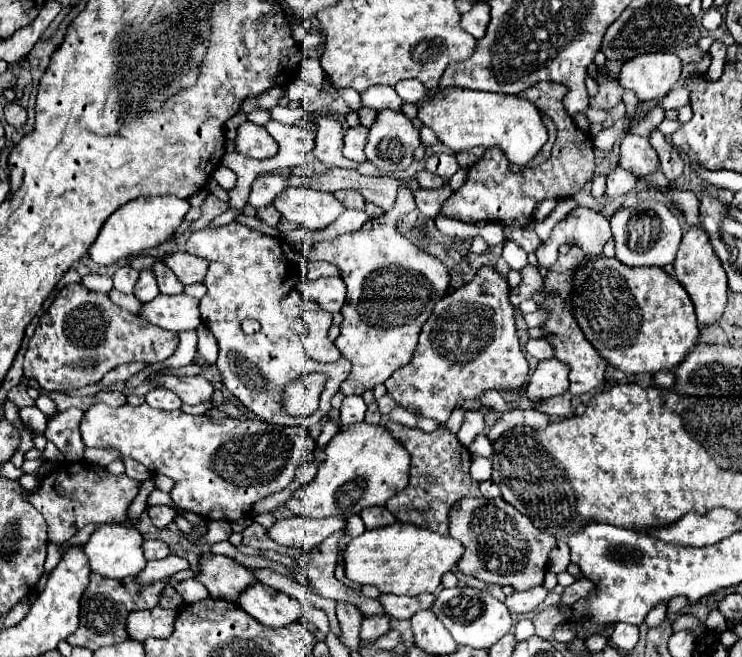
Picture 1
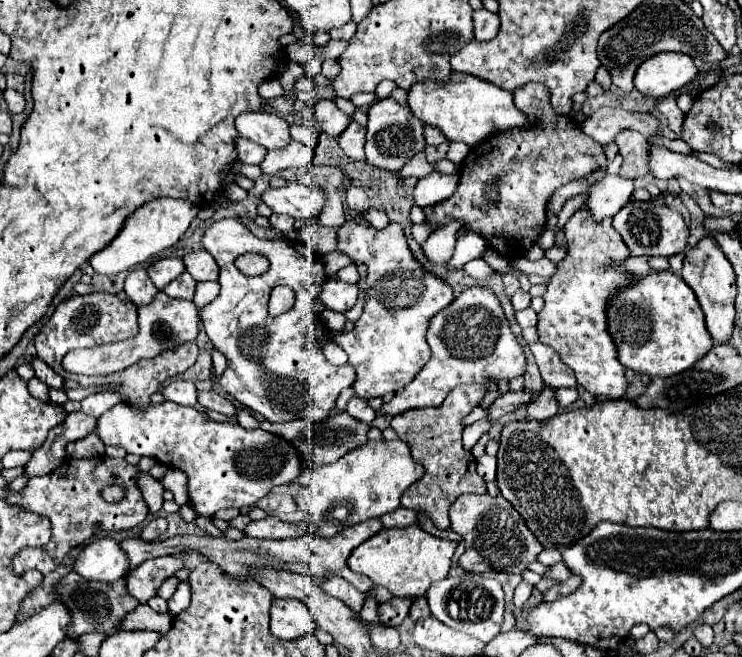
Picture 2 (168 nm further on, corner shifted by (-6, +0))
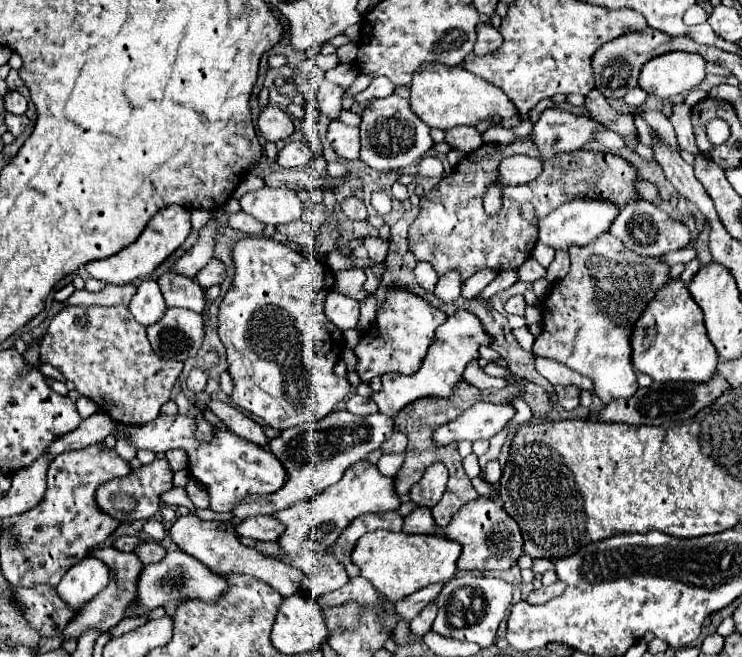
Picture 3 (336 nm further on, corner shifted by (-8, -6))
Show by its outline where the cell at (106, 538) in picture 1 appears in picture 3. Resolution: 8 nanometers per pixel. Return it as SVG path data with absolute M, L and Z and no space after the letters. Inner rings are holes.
M87 556L83 562L71 566L61 578L57 592L71 606L81 608L85 602L93 600L109 584L109 568L95 556Z

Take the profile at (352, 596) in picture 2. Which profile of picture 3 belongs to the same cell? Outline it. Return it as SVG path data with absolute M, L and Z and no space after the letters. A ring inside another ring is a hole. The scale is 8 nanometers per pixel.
M363 460L359 466L351 466L347 474L335 484L317 494L311 500L297 502L295 506L283 508L273 514L279 522L285 524L285 532L279 538L279 546L287 552L287 564L299 568L305 574L305 586L313 596L323 596L333 590L343 588L349 582L345 568L325 556L325 548L335 544L339 534L361 514L369 512L391 512L399 510L401 500L395 492L395 476L383 476L377 464Z

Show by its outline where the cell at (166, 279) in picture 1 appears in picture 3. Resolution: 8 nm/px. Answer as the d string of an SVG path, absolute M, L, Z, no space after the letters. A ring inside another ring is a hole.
M167 272L157 280L157 284L163 292L167 306L189 308L199 314L203 312L205 294L203 294L203 288L193 278L185 278L185 276L177 276L177 274Z

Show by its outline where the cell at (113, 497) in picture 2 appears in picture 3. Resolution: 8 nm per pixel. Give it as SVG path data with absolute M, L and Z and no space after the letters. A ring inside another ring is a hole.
M153 460L151 464L143 466L141 470L133 470L125 478L117 478L111 482L105 482L99 486L95 498L103 512L107 512L113 518L119 518L119 522L133 522L133 520L147 520L159 510L159 494L173 488L173 472L167 464L167 460Z

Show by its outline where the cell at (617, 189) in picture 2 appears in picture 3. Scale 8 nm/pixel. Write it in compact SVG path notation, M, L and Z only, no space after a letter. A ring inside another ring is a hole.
M573 198L571 202L553 210L547 218L539 220L539 240L555 250L567 250L571 244L585 246L609 232L611 222L617 218L619 210L621 206L605 202L603 198Z

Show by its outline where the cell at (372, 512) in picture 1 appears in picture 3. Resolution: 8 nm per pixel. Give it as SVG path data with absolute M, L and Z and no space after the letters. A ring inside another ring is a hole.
M415 508L411 514L407 514L403 518L403 532L409 534L433 534L433 518L431 518L431 510L429 508Z

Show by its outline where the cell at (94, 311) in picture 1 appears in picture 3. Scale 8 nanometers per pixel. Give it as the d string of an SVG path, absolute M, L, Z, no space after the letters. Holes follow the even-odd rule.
M67 306L63 308L49 324L47 334L43 336L43 342L39 346L41 362L55 366L65 380L71 380L75 384L75 390L99 404L103 412L107 412L113 420L121 424L147 424L153 422L159 416L159 408L169 400L171 388L175 380L179 378L183 364L175 360L163 360L159 358L147 340L145 326L139 326L135 318L131 318L129 308L115 306Z

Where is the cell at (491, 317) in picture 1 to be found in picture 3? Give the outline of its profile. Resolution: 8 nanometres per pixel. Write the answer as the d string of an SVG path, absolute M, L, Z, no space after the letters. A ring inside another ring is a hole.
M457 310L435 332L435 342L429 346L429 352L417 374L413 376L385 374L385 378L381 378L383 392L373 394L379 412L389 418L395 418L399 410L403 410L407 404L419 398L451 398L451 394L455 394L455 386L463 380L465 366L481 358L479 356L481 346L491 346L491 336L487 334L487 330L483 330L483 322L479 322L479 318L469 310Z

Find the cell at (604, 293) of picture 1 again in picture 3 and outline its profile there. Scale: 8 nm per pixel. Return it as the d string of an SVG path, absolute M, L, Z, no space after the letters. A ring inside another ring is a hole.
M671 280L655 292L655 298L649 302L649 306L633 326L631 350L633 368L641 374L649 374L657 382L705 382L707 378L711 378L711 374L715 374L719 360L717 350L705 332L703 312L681 280Z

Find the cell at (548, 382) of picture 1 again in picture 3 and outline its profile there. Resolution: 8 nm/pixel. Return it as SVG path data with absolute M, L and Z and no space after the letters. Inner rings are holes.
M475 404L467 408L459 418L447 422L439 430L435 430L435 442L445 446L449 442L461 440L489 440L497 432L501 432L507 422L515 416L515 408L511 404Z

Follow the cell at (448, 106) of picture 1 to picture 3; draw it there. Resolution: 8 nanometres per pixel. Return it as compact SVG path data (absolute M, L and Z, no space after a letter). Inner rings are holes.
M431 64L419 68L413 74L409 104L421 122L425 122L431 128L439 128L443 132L457 126L475 126L479 120L487 120L493 116L499 116L501 120L519 116L519 110L503 94L503 90L499 90L491 82L471 74L461 66L447 68L447 66Z

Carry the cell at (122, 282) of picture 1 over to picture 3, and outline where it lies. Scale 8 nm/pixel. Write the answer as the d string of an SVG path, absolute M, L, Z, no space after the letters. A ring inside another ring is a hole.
M151 278L143 280L137 286L137 292L129 304L129 310L135 316L135 320L143 326L155 324L165 314L165 300L155 280Z

